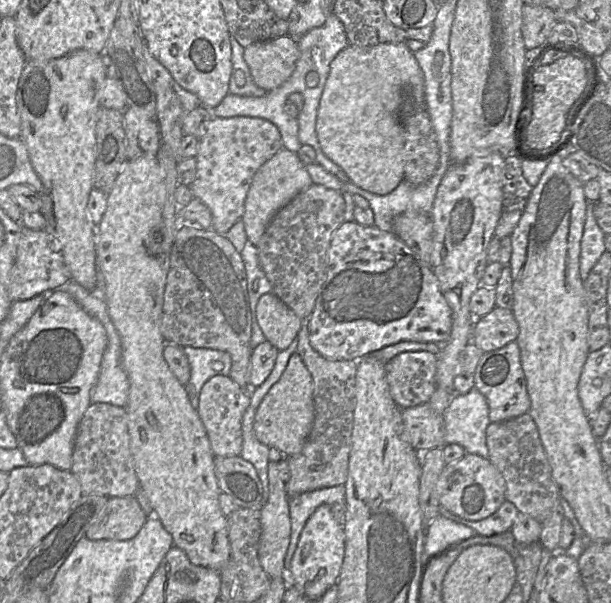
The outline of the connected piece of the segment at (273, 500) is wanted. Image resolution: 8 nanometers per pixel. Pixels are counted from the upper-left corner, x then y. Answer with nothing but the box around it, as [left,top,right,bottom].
[258,462,290,579]

